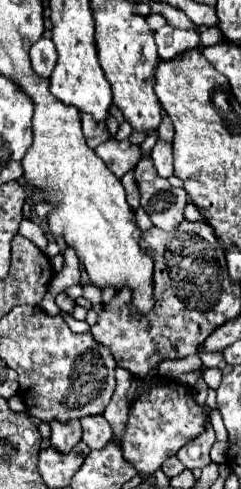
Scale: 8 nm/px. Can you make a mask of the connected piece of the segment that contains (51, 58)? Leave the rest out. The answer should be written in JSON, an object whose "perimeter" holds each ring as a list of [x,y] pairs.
{"perimeter":[[[42,37],[31,47],[29,55],[31,55],[31,65],[33,65],[35,73],[41,77],[51,77],[58,59],[52,40]]]}

